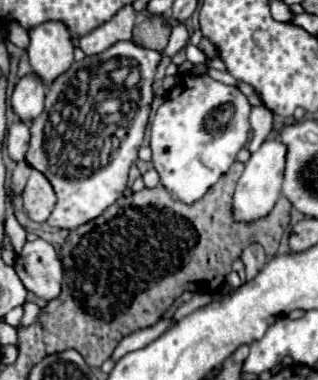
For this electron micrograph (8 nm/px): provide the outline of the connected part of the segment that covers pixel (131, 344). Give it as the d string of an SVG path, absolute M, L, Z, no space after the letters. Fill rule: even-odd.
M160 319L160 321L158 321L156 325L152 325L152 327L146 327L146 329L140 329L140 331L130 333L128 337L124 337L124 339L118 343L118 347L116 347L114 353L112 353L112 359L118 361L118 359L124 357L126 353L136 351L136 349L142 349L144 345L152 343L156 337L160 337L160 335L162 335L168 327L172 327L172 325L174 325L172 319Z

